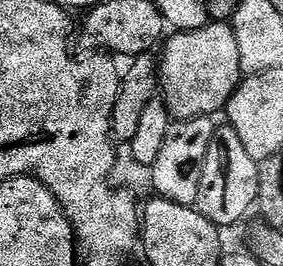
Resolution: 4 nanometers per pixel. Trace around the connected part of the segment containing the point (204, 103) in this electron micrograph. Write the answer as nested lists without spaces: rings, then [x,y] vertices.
[[[211,22],[205,28],[197,28],[184,34],[175,32],[162,47],[163,59],[157,62],[157,74],[161,79],[161,101],[167,105],[172,119],[184,122],[190,118],[206,118],[224,109],[232,90],[241,81],[241,57],[237,38],[230,25]]]

